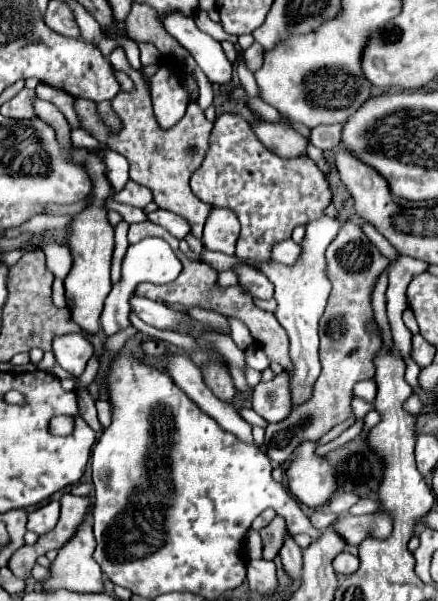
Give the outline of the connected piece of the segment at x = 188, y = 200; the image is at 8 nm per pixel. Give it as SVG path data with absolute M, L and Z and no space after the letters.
M121 46L111 52L109 62L113 64L115 70L125 72L135 82L135 86L137 86L135 92L131 92L131 94L119 92L111 100L113 110L119 114L119 118L123 122L123 130L119 134L111 136L107 132L107 128L103 126L103 122L95 114L95 102L77 98L75 108L77 108L77 114L79 114L81 122L83 122L83 128L87 128L97 140L105 142L111 150L123 154L127 158L127 162L129 162L129 176L131 176L131 180L135 180L141 186L147 186L153 192L153 202L159 208L175 212L175 214L181 214L189 222L191 234L201 240L203 224L205 224L205 218L207 218L211 206L205 204L205 202L201 202L191 192L191 188L189 188L189 176L193 174L193 170L197 170L201 166L201 162L205 158L205 152L209 148L207 138L209 138L209 132L211 132L213 124L205 118L203 110L195 102L191 102L187 106L185 116L179 120L179 124L175 124L169 130L163 130L161 126L157 126L157 120L153 118L151 98L147 94L147 86L143 84L141 74L129 66L129 62L127 62L125 52L121 50Z

